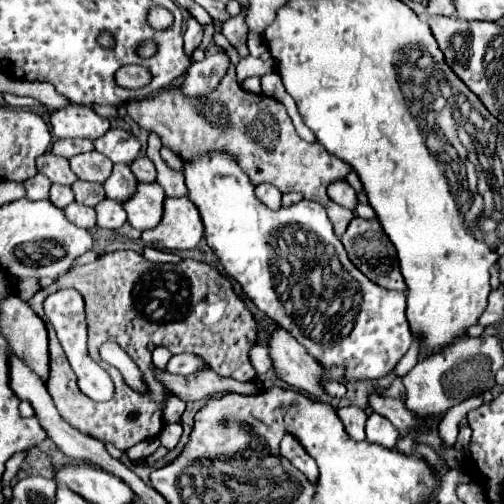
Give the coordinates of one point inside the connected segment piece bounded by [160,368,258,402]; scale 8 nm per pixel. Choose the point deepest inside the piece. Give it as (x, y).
(205, 383)

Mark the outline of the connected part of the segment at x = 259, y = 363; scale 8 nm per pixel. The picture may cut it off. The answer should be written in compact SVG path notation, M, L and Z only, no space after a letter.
M256 344L250 348L250 362L256 368L256 374L264 374L268 368L272 368L272 362L268 358L268 348L262 344Z

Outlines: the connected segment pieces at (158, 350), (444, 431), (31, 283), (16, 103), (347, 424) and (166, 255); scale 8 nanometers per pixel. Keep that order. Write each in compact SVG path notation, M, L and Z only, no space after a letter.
M161 346L156 347L152 352L152 360L154 365L161 369L166 368L171 357L171 352L167 348Z
M484 394L482 398L470 398L470 400L466 400L466 402L458 404L456 408L450 408L450 410L448 410L448 414L442 418L440 428L438 428L438 430L440 430L440 438L444 440L446 446L454 446L460 428L460 420L462 420L464 416L467 416L470 410L478 408L480 402L486 402L486 400L490 400L490 394Z
M22 278L22 280L18 282L18 296L20 296L22 300L32 298L38 290L40 290L40 286L38 286L38 280L36 280L36 278Z
M4 94L6 102L10 102L10 106L14 108L22 108L22 106L40 106L38 100L34 98L22 98L22 96L14 96L14 94Z
M346 406L346 408L340 408L338 410L338 416L342 418L344 422L344 428L348 432L348 436L356 442L362 442L366 440L366 434L364 434L364 424L366 424L366 412L358 406Z
M144 248L144 256L152 262L166 262L166 264L178 264L182 258L178 254L172 252L164 252L164 250L156 250L156 248Z

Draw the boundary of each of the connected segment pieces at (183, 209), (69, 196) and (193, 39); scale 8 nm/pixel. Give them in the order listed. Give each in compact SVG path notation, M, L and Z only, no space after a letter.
M188 196L166 198L160 224L142 232L144 244L154 244L164 250L192 250L204 236L202 220Z
M52 184L52 188L50 188L50 202L52 204L56 204L58 208L66 208L72 200L74 200L74 194L72 194L70 186Z
M190 18L184 32L184 52L190 60L192 60L194 50L200 46L200 42L202 42L202 26L194 18Z

